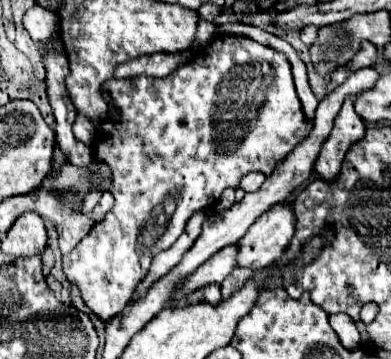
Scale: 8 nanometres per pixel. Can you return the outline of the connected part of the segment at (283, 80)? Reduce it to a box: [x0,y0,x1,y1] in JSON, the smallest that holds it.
[63,34,313,320]

